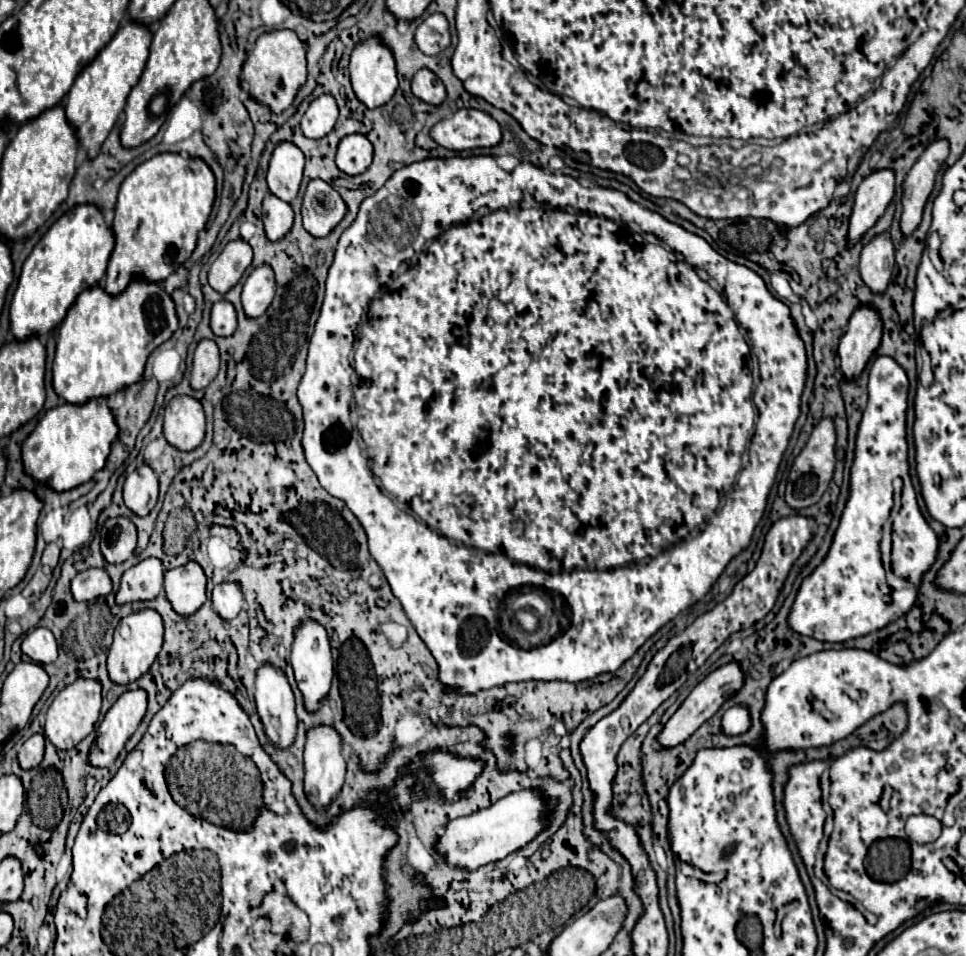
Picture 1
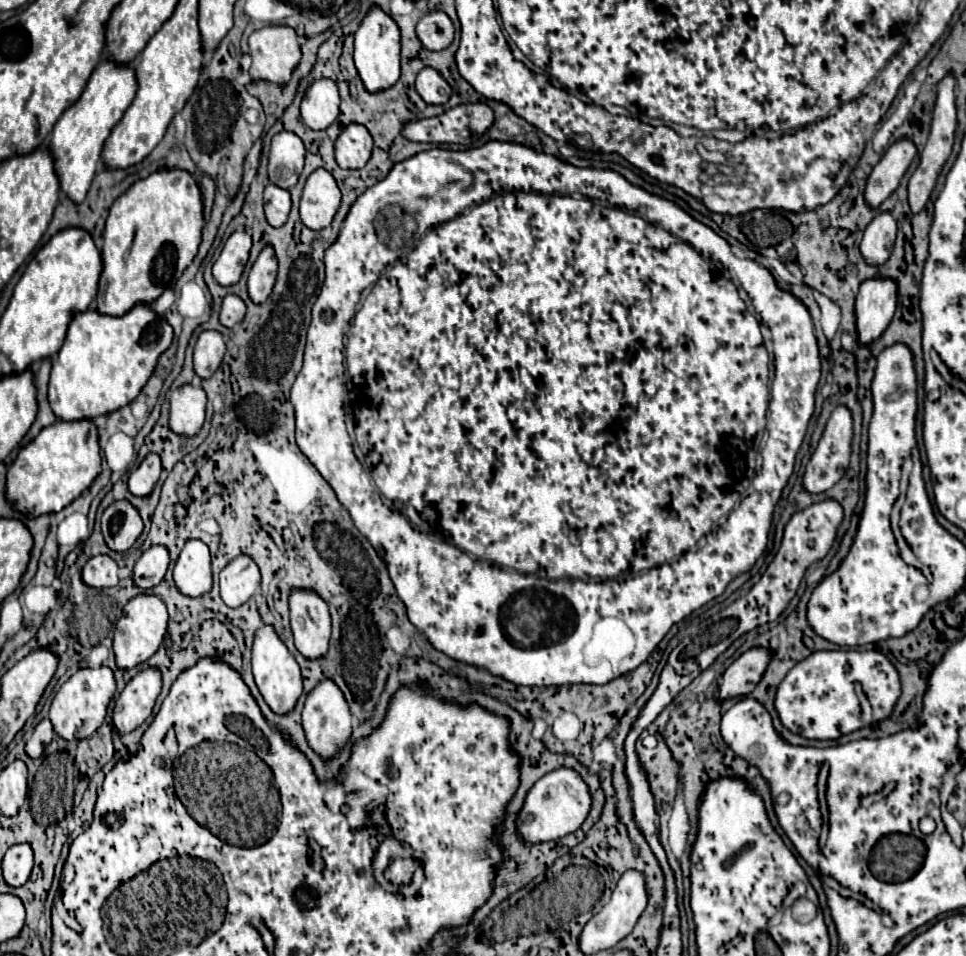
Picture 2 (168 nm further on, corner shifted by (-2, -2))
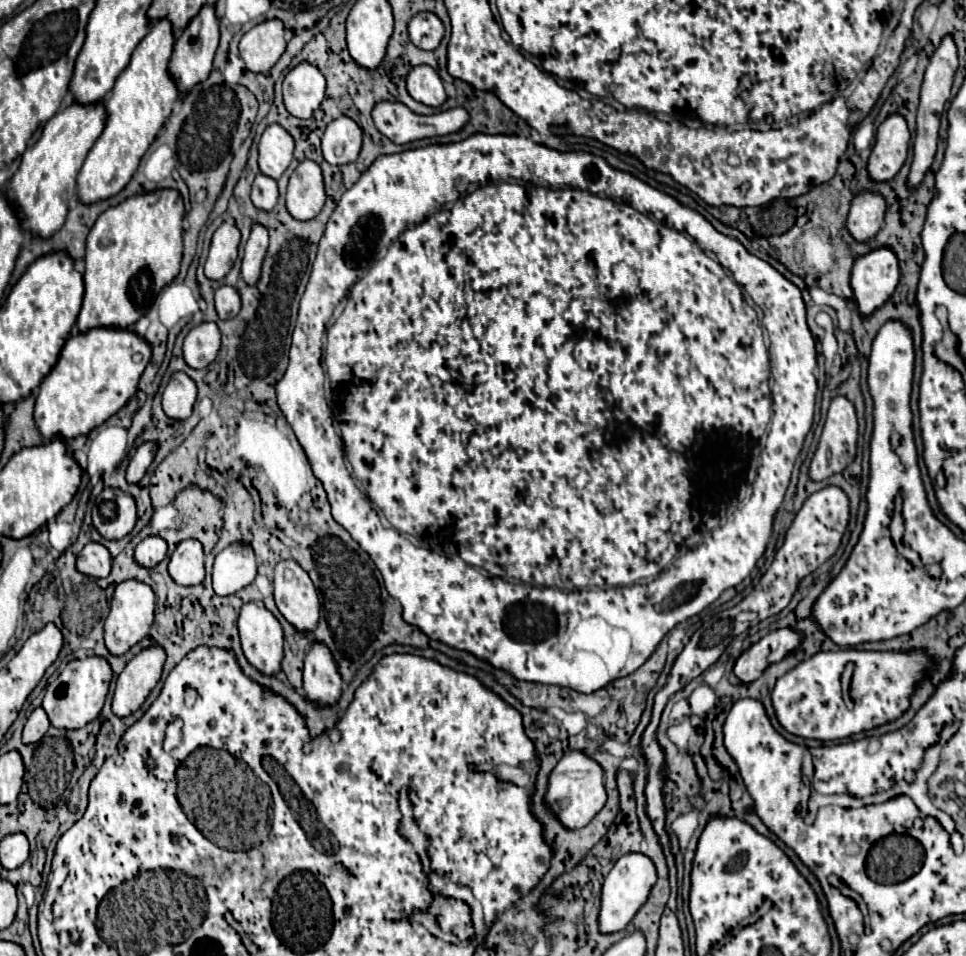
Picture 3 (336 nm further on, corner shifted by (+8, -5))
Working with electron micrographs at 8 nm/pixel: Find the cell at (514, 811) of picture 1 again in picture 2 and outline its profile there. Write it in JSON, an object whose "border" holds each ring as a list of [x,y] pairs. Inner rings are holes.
{"border":[[[559,767],[545,777],[541,777],[527,795],[525,807],[519,815],[519,835],[527,843],[541,843],[551,839],[561,839],[577,831],[591,811],[591,793],[583,777],[569,767]]]}

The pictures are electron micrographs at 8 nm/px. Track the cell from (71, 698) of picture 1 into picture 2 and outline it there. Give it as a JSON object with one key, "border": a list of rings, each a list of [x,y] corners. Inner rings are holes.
{"border":[[[97,667],[97,669],[79,669],[73,673],[57,691],[53,697],[51,709],[49,709],[49,719],[55,727],[55,733],[61,735],[67,741],[75,739],[85,739],[91,737],[101,723],[105,721],[107,707],[111,697],[115,695],[117,685],[115,685],[115,675],[109,667]]]}

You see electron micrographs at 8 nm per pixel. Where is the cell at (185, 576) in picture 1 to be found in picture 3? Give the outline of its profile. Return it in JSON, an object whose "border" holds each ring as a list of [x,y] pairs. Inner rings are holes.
{"border":[[[183,540],[169,560],[169,574],[175,584],[197,586],[205,578],[203,548],[199,540]]]}

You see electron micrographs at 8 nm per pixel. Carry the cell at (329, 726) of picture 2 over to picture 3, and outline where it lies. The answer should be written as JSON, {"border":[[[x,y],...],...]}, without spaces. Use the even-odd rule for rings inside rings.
{"border":[[[315,642],[305,656],[303,694],[309,702],[333,706],[341,698],[341,676],[327,646]]]}

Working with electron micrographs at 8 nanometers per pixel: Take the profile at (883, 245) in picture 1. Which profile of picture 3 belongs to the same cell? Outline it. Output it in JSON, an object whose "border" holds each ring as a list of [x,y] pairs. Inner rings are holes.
{"border":[[[861,192],[851,204],[847,218],[847,230],[857,242],[869,242],[877,234],[885,220],[885,200],[881,194]]]}

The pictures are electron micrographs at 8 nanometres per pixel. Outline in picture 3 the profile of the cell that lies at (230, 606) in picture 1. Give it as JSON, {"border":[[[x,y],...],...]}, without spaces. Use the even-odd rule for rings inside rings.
{"border":[[[231,544],[215,556],[213,590],[217,596],[237,594],[257,576],[253,550],[245,544]]]}

